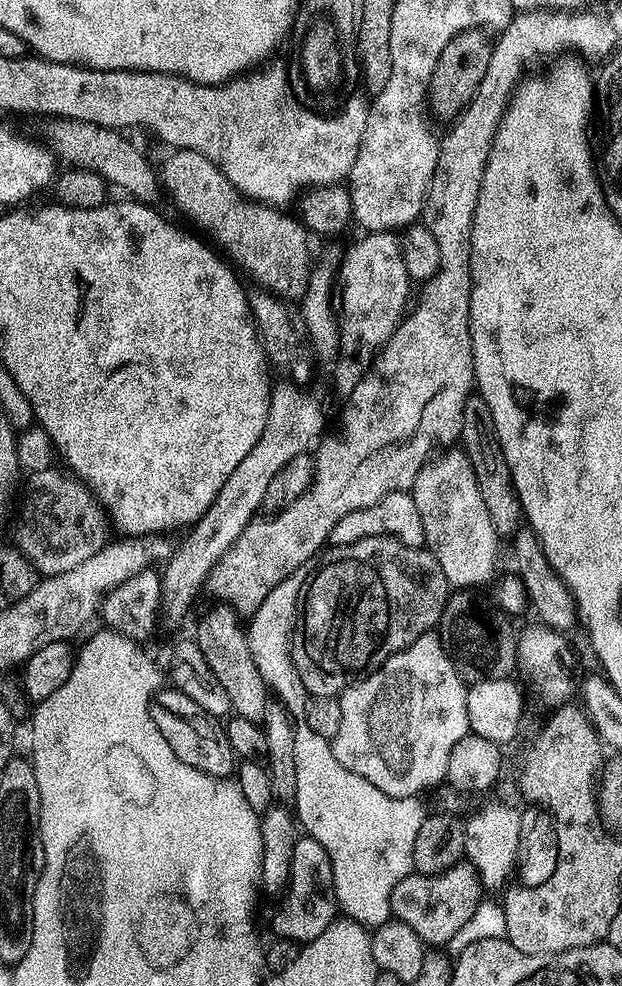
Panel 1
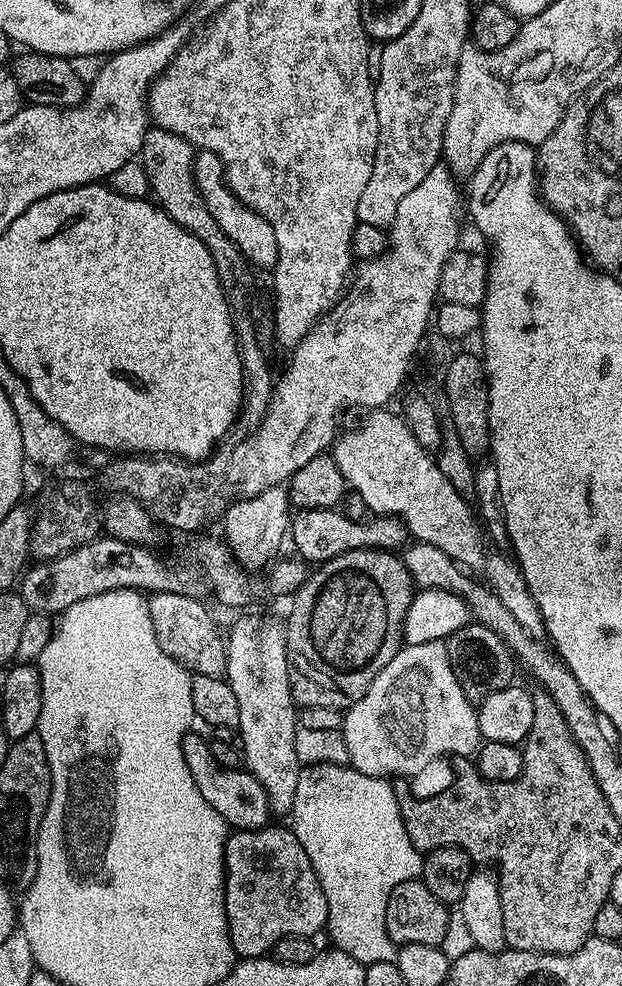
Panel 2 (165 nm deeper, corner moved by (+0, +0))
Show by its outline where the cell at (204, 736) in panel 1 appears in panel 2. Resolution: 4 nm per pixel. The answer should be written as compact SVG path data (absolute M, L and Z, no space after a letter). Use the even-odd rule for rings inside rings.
M189 735L180 741L180 755L188 763L188 773L196 780L201 794L220 812L220 817L227 820L236 830L251 830L265 827L269 823L270 809L266 790L260 788L260 783L252 779L252 773L247 770L229 770L223 768L210 754L206 747L205 737Z

